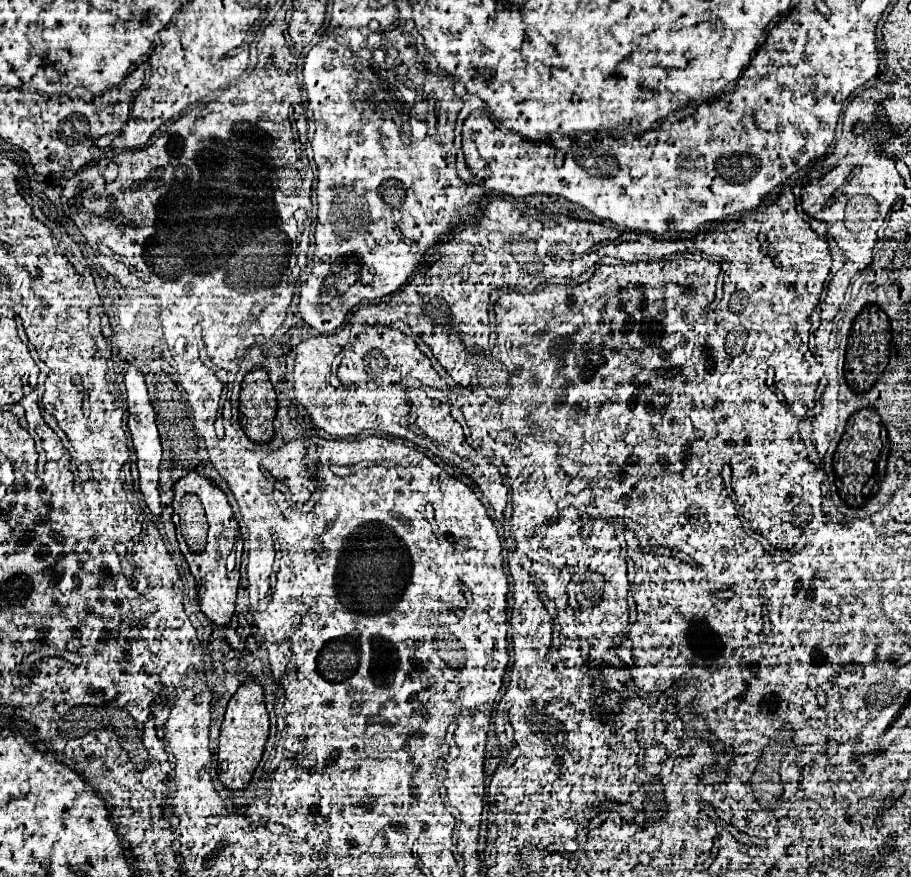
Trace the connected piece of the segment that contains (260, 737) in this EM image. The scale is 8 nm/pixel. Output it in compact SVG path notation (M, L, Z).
M246 681L240 685L236 695L230 699L218 745L218 779L226 789L240 791L246 789L260 759L264 753L264 745L268 741L268 713L264 707L262 687L254 681Z

